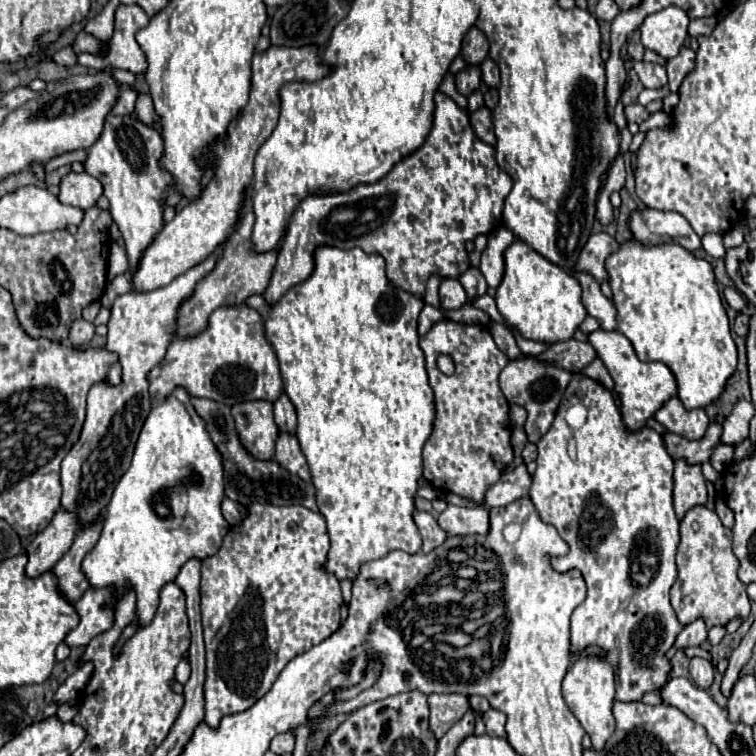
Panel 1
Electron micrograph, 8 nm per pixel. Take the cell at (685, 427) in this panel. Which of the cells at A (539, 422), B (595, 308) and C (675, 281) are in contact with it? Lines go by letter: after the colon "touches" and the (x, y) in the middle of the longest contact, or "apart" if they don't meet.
A: apart
B: apart
C: touches (687, 407)

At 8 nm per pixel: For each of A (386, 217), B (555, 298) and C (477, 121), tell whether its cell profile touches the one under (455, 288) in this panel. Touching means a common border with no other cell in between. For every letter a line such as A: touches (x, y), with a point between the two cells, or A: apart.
A: touches (449, 277)
B: apart
C: apart

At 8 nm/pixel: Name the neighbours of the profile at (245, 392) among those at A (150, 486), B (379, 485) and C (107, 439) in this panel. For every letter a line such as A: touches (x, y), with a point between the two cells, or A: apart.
A: touches (172, 392)
B: touches (268, 341)
C: touches (154, 367)

